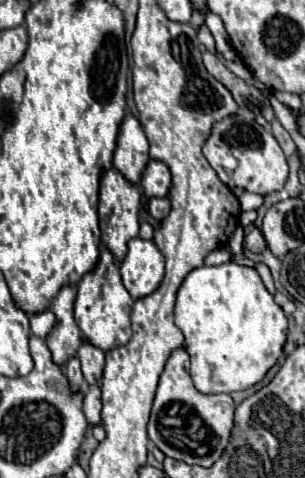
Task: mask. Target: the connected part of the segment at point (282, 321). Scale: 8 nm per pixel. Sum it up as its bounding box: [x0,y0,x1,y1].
[174,262,288,394]

